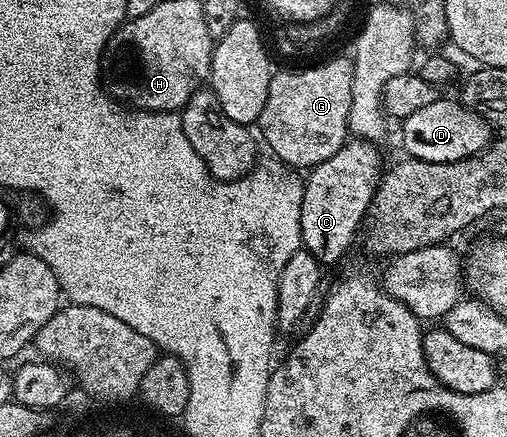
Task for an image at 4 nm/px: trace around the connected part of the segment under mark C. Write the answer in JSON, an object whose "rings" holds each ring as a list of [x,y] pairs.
{"rings":[[[351,139],[343,148],[336,150],[332,158],[309,169],[302,185],[302,205],[300,206],[300,228],[302,230],[302,248],[317,258],[323,266],[334,264],[354,244],[358,236],[358,227],[364,224],[374,202],[374,193],[384,172],[384,164],[378,161],[374,153],[375,145],[368,140]]]}

